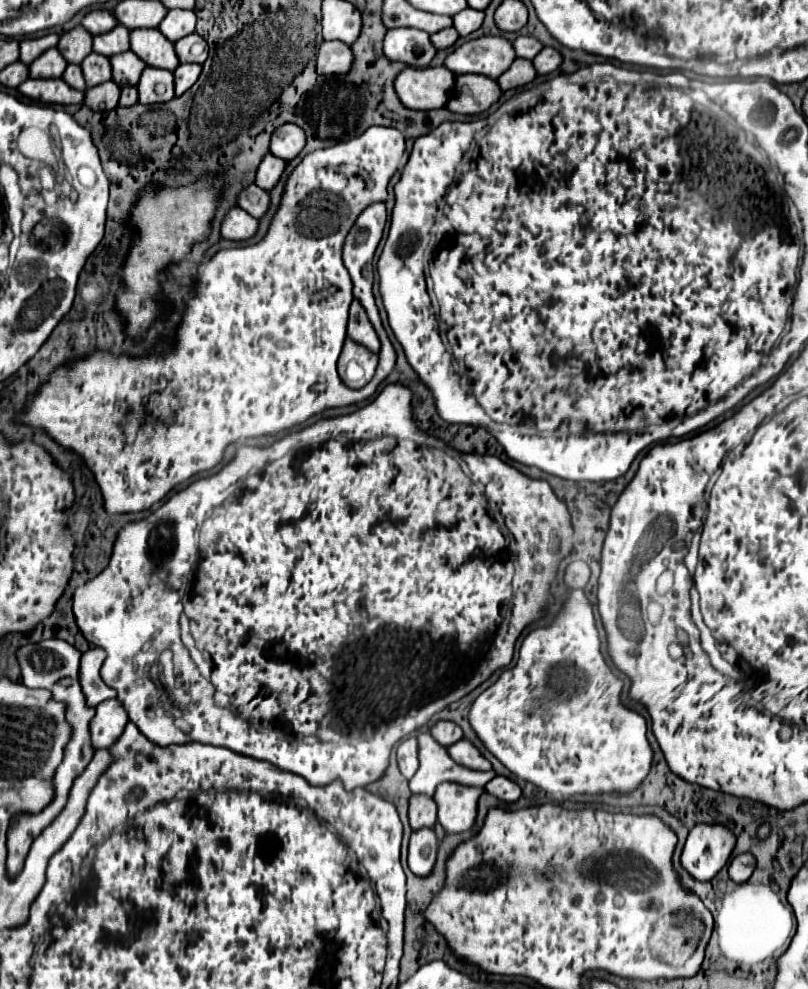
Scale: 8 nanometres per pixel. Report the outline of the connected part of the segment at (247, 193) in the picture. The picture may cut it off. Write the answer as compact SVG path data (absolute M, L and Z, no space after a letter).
M251 184L249 188L245 188L241 194L239 194L239 206L249 212L253 218L263 218L265 212L269 210L269 204L271 204L271 198L269 198L269 192L261 190L259 186Z

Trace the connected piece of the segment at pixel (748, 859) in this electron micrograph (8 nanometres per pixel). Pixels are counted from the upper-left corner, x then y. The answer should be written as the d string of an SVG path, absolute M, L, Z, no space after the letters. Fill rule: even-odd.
M739 854L733 858L733 862L729 866L729 876L733 882L741 884L741 882L749 880L753 870L755 870L755 858L749 854Z

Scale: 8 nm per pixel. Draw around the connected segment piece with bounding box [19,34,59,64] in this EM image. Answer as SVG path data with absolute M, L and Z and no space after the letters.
M47 34L47 36L41 36L41 38L31 38L31 40L23 40L21 42L21 56L19 60L23 64L31 64L37 56L41 56L45 50L57 46L59 42L59 36L57 34Z

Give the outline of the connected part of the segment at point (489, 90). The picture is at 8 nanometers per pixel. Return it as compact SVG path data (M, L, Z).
M479 74L457 76L455 94L447 104L447 110L459 114L481 114L489 110L501 96L497 80Z

